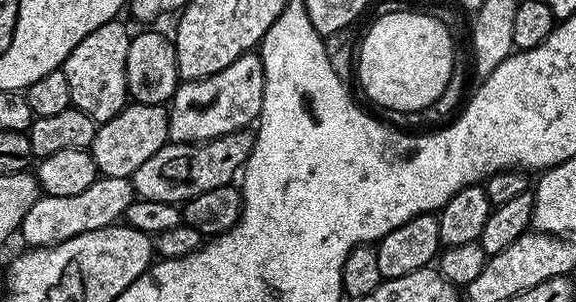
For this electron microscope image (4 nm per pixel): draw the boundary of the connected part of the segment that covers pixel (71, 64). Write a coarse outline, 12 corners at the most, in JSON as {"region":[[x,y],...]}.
{"region":[[115,19],[68,55],[72,106],[93,121],[128,104],[131,30]]}

